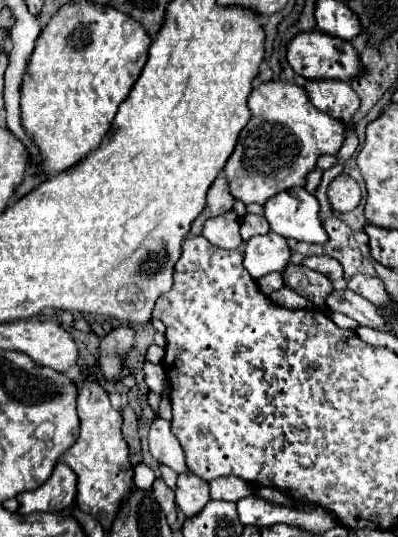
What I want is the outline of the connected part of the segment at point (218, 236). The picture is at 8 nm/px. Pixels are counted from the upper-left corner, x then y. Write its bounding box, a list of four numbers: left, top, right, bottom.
[203,210,243,250]

